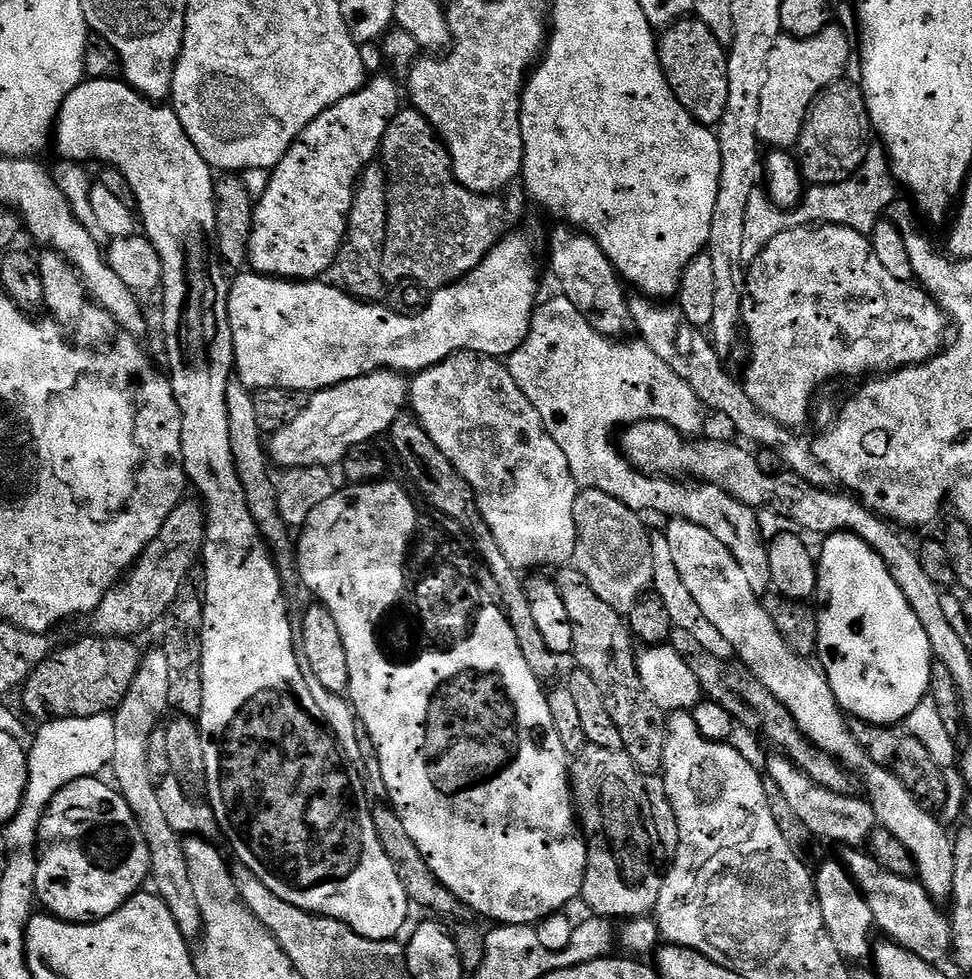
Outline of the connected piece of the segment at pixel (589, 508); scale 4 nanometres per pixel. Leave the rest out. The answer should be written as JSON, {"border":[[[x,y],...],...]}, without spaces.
{"border":[[[586,488],[576,493],[574,566],[590,582],[594,594],[622,614],[635,606],[641,593],[651,589],[654,578],[650,528],[640,520],[643,520],[641,513],[630,510],[618,498],[610,498],[610,494],[602,494],[602,490]]]}

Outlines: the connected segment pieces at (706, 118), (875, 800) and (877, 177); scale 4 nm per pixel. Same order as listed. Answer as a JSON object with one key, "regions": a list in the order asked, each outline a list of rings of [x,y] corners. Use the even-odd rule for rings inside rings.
{"regions":[[[[695,18],[678,20],[659,33],[656,52],[670,90],[682,106],[699,124],[715,126],[726,114],[726,98],[730,98],[728,81],[728,52],[725,45],[710,34],[706,26]]],[[[672,518],[667,521],[667,524],[666,535],[670,542],[670,554],[674,557],[674,566],[678,566],[678,574],[682,574],[682,582],[686,582],[686,590],[690,590],[690,595],[698,601],[702,614],[706,614],[706,618],[710,618],[710,623],[722,633],[722,638],[726,638],[726,642],[730,642],[730,646],[734,646],[735,659],[748,668],[754,674],[754,678],[758,678],[758,682],[762,682],[762,686],[766,686],[766,690],[770,690],[770,694],[774,694],[774,698],[787,710],[788,716],[796,724],[796,729],[809,744],[823,750],[827,756],[831,756],[833,760],[843,765],[849,773],[855,774],[857,777],[859,777],[858,775],[864,776],[865,793],[863,792],[863,795],[866,797],[868,805],[874,810],[877,825],[890,830],[890,834],[894,834],[894,838],[898,838],[898,842],[902,842],[902,846],[906,846],[906,850],[912,855],[912,861],[916,863],[916,876],[933,900],[937,902],[951,901],[954,890],[953,837],[944,833],[943,826],[932,817],[935,815],[914,799],[910,790],[906,790],[906,786],[902,786],[902,782],[898,782],[898,778],[893,772],[888,772],[882,766],[875,764],[864,753],[862,746],[858,746],[858,742],[852,736],[849,721],[840,705],[837,704],[834,690],[830,690],[828,679],[824,677],[823,671],[811,659],[796,653],[782,638],[782,634],[778,634],[778,626],[774,626],[774,622],[770,622],[770,614],[766,614],[761,597],[756,596],[754,590],[750,590],[742,566],[738,566],[738,562],[734,562],[734,554],[730,554],[730,550],[726,550],[726,546],[722,546],[722,542],[718,542],[718,538],[714,538],[714,534],[710,534],[710,530],[702,530],[702,526],[698,526],[694,522]]],[[[872,146],[862,166],[848,180],[840,184],[817,184],[803,193],[802,203],[785,210],[772,203],[767,191],[757,190],[750,194],[750,203],[746,205],[746,231],[742,237],[742,258],[746,262],[758,258],[758,254],[774,238],[787,228],[797,226],[819,226],[821,224],[843,224],[856,232],[871,233],[872,227],[885,215],[884,212],[896,200],[898,185],[892,174],[887,152],[883,147]]]]}

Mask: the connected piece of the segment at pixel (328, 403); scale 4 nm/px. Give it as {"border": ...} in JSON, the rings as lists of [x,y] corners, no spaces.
{"border":[[[371,372],[332,388],[321,388],[307,397],[302,414],[282,430],[278,430],[270,440],[270,460],[273,465],[281,464],[281,469],[310,468],[339,465],[350,449],[359,444],[375,441],[375,436],[383,437],[389,426],[405,411],[410,400],[410,384],[399,372]]]}

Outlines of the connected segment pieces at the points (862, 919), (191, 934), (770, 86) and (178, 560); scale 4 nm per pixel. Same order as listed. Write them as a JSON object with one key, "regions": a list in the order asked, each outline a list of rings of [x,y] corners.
{"regions":[[[[840,862],[824,864],[820,869],[815,869],[814,883],[824,925],[834,942],[834,946],[838,946],[838,954],[848,962],[864,960],[867,956],[869,959],[874,952],[872,932],[874,933],[876,919],[874,914],[870,912],[866,898],[860,893],[860,887],[853,882],[847,868]]],[[[163,650],[155,651],[145,651],[141,655],[140,669],[134,674],[134,680],[130,682],[130,688],[126,690],[122,702],[114,710],[114,758],[110,773],[112,772],[111,779],[116,791],[122,794],[126,806],[130,806],[134,814],[140,836],[146,840],[150,884],[153,884],[151,887],[155,895],[168,907],[170,914],[174,914],[174,922],[178,922],[178,930],[182,930],[184,939],[196,942],[202,935],[202,918],[198,902],[194,899],[194,886],[190,882],[190,872],[184,858],[182,836],[166,822],[158,803],[157,781],[153,780],[148,769],[150,734],[154,734],[154,730],[161,727],[165,719],[164,712],[169,711],[170,698],[166,654]]],[[[829,26],[810,38],[799,40],[796,36],[781,35],[776,41],[774,50],[770,50],[770,58],[766,62],[766,74],[762,82],[762,103],[758,106],[758,138],[761,145],[769,149],[795,149],[800,141],[802,126],[806,122],[806,114],[814,102],[814,98],[823,88],[829,88],[845,75],[848,59],[854,56],[854,44],[848,41],[848,36],[837,26]]],[[[181,499],[170,518],[162,522],[162,530],[158,530],[154,542],[142,550],[135,564],[104,595],[95,612],[91,613],[91,631],[95,635],[136,638],[151,624],[159,625],[163,621],[170,602],[174,602],[180,587],[189,579],[192,567],[195,564],[197,567],[204,550],[204,505],[195,499],[188,499]]]]}

